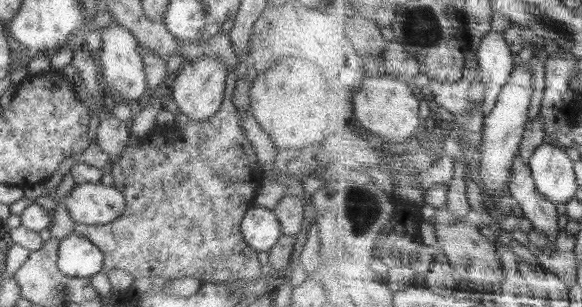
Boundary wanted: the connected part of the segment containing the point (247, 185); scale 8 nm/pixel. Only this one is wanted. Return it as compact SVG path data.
M234 70L229 71L228 78L226 78L224 99L220 109L212 115L212 117L206 119L206 131L204 131L204 135L202 135L202 137L206 139L206 141L204 141L204 143L206 143L206 155L204 155L204 157L202 157L202 151L200 151L200 149L202 149L202 147L200 147L202 141L194 135L196 125L194 125L194 129L192 129L192 125L190 125L190 127L186 127L186 129L188 129L188 137L186 137L184 141L172 141L172 143L168 143L166 137L160 137L160 131L150 132L140 139L140 145L138 147L133 148L128 146L120 157L108 158L108 160L112 159L111 174L114 178L115 187L118 188L120 192L124 194L124 198L126 198L126 211L124 211L124 215L120 215L116 221L104 225L90 225L74 222L73 231L89 239L102 251L104 256L102 272L108 275L111 269L121 268L128 271L128 273L135 278L155 276L156 278L176 279L190 276L200 280L200 283L208 282L218 284L226 282L228 286L232 286L232 284L238 280L253 280L254 278L262 277L261 263L258 261L259 253L243 240L243 235L241 234L242 217L244 217L246 211L254 205L254 199L263 180L263 171L261 165L258 163L258 158L255 155L252 142L248 140L246 134L244 134L244 130L242 130L242 126L240 126L240 115L238 115L238 110L236 109L236 105L234 105L234 88L236 87L236 82L236 72L234 72Z

